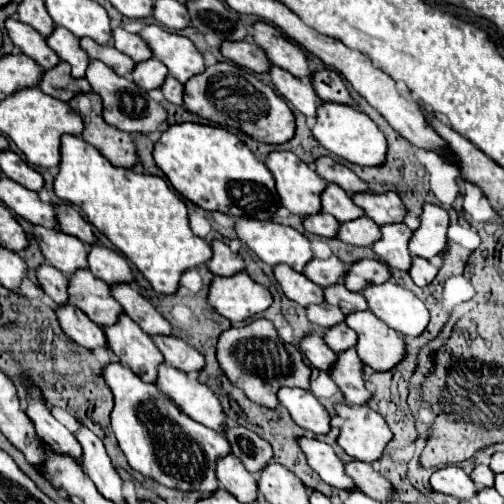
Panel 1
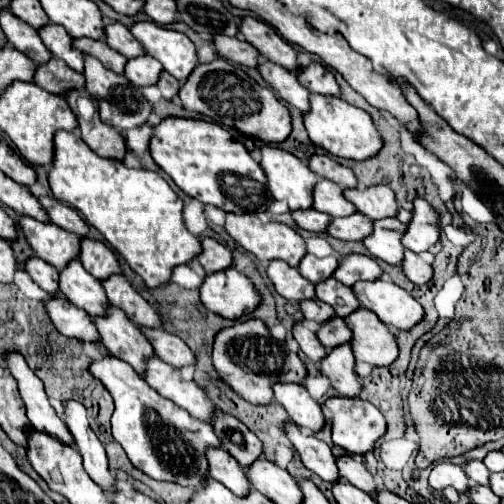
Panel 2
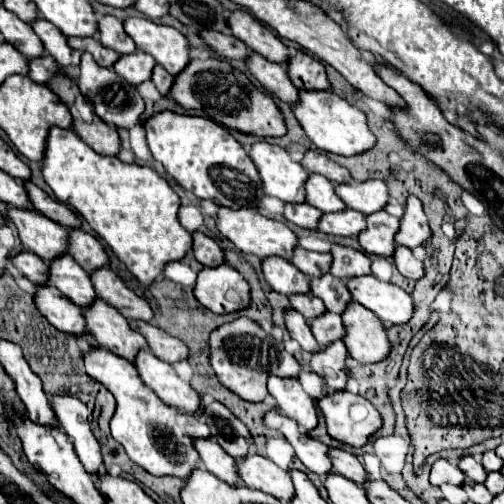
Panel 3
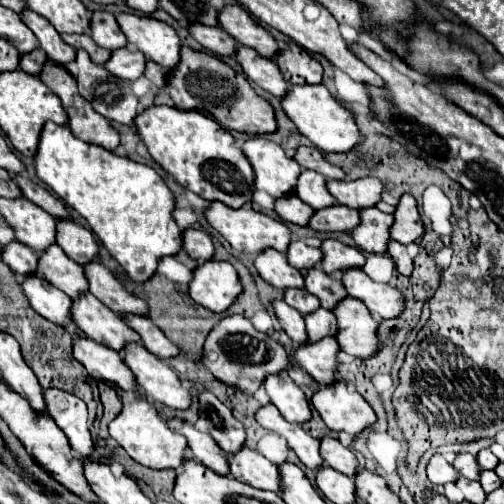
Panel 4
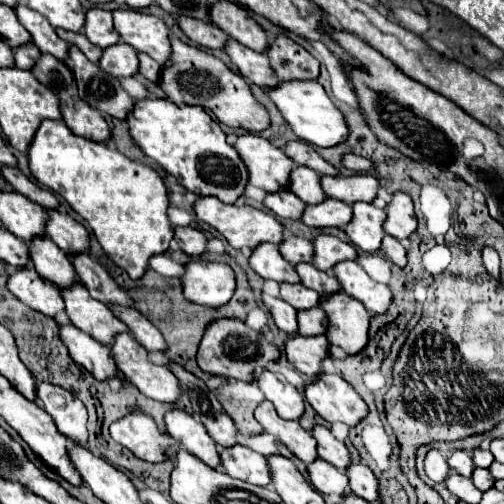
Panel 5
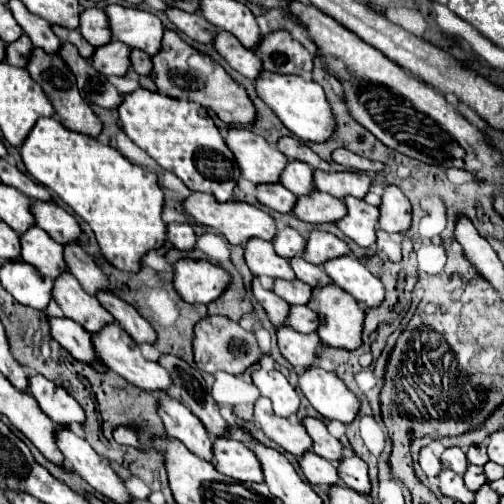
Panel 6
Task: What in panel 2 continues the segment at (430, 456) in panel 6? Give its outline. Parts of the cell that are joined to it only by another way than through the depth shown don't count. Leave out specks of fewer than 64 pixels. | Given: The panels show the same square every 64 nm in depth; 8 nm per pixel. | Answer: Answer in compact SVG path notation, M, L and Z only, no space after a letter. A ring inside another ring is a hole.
M436 462L434 468L432 468L432 474L430 474L430 486L434 490L444 490L444 488L454 488L462 494L468 494L468 476L464 474L464 470L458 466L458 464L452 464L452 462Z

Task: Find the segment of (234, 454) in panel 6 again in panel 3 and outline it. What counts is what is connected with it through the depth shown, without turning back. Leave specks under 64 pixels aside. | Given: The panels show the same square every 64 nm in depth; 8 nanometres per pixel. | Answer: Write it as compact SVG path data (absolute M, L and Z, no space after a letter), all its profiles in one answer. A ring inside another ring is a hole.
M250 454L244 460L240 460L238 474L242 478L242 484L248 488L266 492L284 502L290 502L294 496L290 474L260 454Z

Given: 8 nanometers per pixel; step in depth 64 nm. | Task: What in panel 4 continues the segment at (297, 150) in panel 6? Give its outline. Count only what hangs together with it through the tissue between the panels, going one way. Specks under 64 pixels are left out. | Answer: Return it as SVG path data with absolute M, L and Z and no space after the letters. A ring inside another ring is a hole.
M300 146L298 152L296 152L296 156L294 156L294 160L296 160L302 168L320 172L320 174L326 176L328 180L344 180L344 178L346 178L344 170L338 168L338 166L334 166L334 164L330 164L330 162L322 156L322 152L320 152L318 148Z

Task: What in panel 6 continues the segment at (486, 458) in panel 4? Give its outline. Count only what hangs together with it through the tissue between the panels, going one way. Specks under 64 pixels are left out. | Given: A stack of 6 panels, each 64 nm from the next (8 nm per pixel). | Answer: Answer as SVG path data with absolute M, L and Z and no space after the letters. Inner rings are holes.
M470 446L466 456L468 456L468 462L476 466L484 466L488 462L488 452L484 446Z

